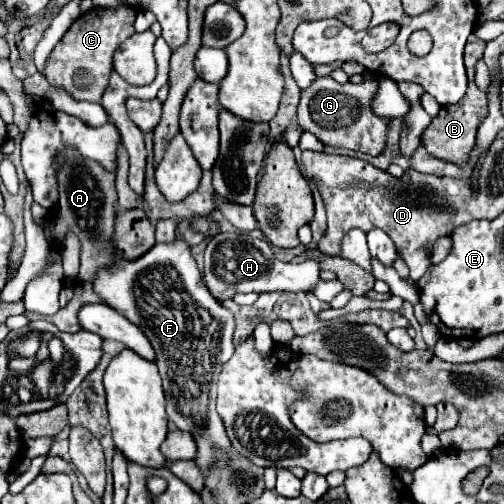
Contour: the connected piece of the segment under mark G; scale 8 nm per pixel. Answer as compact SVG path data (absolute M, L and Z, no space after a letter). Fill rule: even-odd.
M365 73L361 83L345 83L345 85L337 83L329 75L319 77L307 89L301 91L297 121L303 131L311 131L323 143L379 155L385 145L389 119L377 117L371 111L369 101L375 95L375 91L377 91L377 81L371 77L371 73Z

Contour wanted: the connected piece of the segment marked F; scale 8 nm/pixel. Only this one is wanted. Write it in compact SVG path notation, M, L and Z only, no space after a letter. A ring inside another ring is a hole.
M175 241L171 245L157 243L143 257L135 261L123 259L119 261L119 265L103 267L99 269L99 273L95 273L93 289L109 307L113 307L121 315L125 315L131 323L135 323L145 333L145 337L151 341L155 349L155 363L163 377L167 415L179 429L191 433L191 437L195 439L195 445L197 445L195 463L199 465L199 469L207 471L207 465L211 465L215 457L227 457L227 453L235 453L231 449L223 421L215 409L217 377L219 377L221 367L231 359L233 349L235 349L233 347L235 321L233 321L231 311L227 311L215 297L211 297L209 289L203 285L197 263L189 253L189 245L183 241ZM207 313L211 315L209 323L207 319L203 319Z

